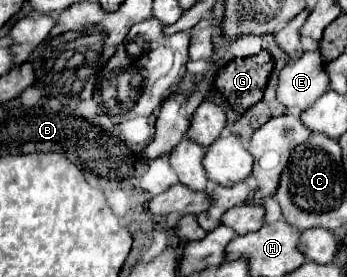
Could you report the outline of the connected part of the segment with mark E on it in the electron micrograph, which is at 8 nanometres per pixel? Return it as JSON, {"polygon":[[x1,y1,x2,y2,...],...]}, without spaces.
{"polygon":[[308,51,280,71,276,97,284,107,296,107,300,111,312,107,316,99,328,91,328,75,324,73,324,61,320,51]]}

